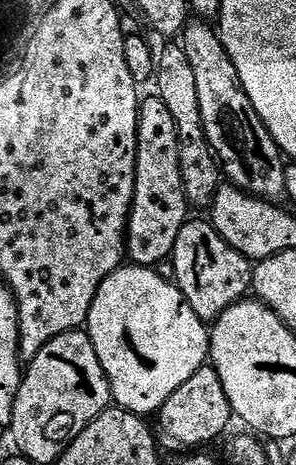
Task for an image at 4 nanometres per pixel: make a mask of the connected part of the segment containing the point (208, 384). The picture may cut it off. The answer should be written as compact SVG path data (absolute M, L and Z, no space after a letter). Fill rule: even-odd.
M206 363L166 403L158 410L160 425L180 445L196 445L192 447L208 447L215 437L220 437L228 429L228 424L234 421L230 407L230 399L226 399L226 391L222 387L222 379L218 379L218 371Z

